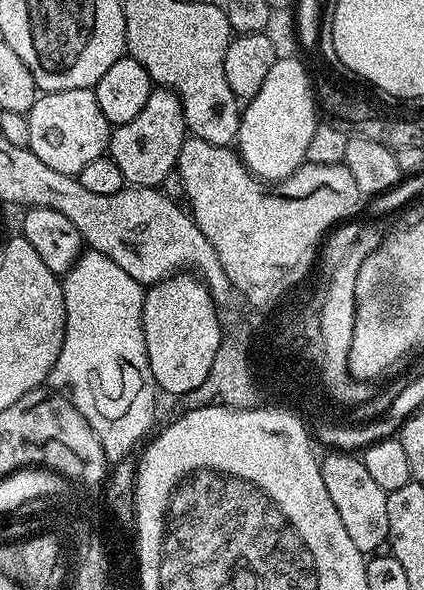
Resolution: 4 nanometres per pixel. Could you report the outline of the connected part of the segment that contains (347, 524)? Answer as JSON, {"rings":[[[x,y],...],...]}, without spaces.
{"rings":[[[330,451],[327,457],[321,458],[322,474],[324,475],[324,487],[328,487],[328,495],[332,503],[336,503],[336,511],[340,511],[340,523],[344,523],[344,531],[352,543],[364,555],[374,555],[378,549],[388,541],[388,503],[386,492],[380,488],[364,467],[361,456],[353,452]]]}

